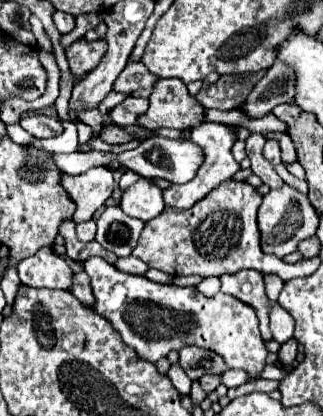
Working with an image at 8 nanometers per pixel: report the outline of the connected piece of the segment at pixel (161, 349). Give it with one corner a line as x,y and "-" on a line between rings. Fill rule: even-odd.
91,257
83,263
83,267
85,267
87,275
91,277
93,295
97,299
93,309
111,321
111,325
121,333
123,341
129,347
133,347
139,357
155,363
157,359
165,357
171,349
179,351
185,345
197,345
197,347
207,347
207,349
219,353
231,369
245,369
251,377
257,377
261,373
261,369
265,367
267,349
265,349
265,343
259,333
257,315
249,305
241,303
239,299
235,299
231,295
223,295
223,293
217,293
215,297
205,297
195,287
161,285
161,283
149,281
139,275
127,275
127,273
117,271
103,257

